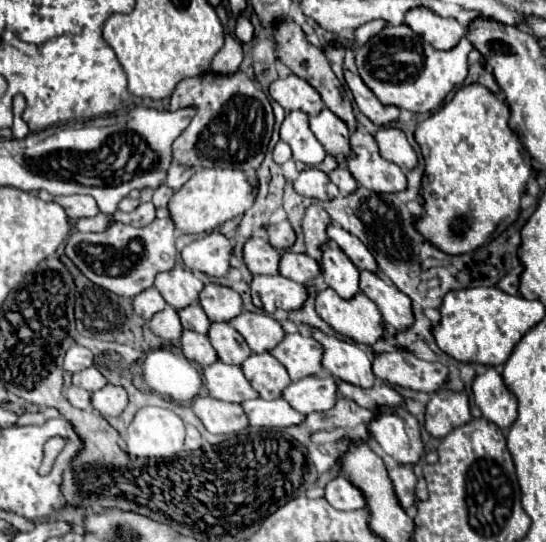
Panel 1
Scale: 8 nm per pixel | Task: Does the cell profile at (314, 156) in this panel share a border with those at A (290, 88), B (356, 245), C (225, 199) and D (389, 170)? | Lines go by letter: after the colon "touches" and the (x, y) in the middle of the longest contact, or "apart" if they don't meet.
A: touches (301, 110)
B: apart
C: apart
D: apart

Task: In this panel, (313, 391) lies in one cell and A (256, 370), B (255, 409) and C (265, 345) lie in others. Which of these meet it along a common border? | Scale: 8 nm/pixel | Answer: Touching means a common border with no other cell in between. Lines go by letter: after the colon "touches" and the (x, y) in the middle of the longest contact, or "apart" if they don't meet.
A: touches (285, 387)
B: touches (292, 406)
C: apart

